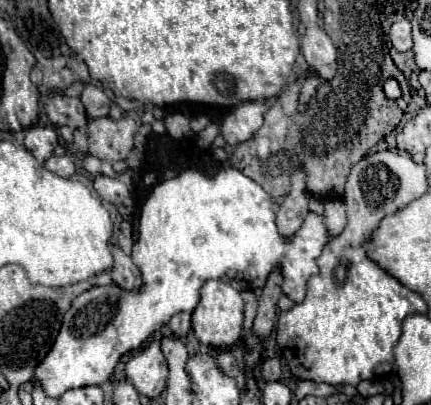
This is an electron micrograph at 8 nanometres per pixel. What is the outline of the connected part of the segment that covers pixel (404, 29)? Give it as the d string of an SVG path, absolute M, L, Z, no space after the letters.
M397 21L391 25L391 43L399 53L407 53L413 49L413 39L411 39L411 23L405 21Z

